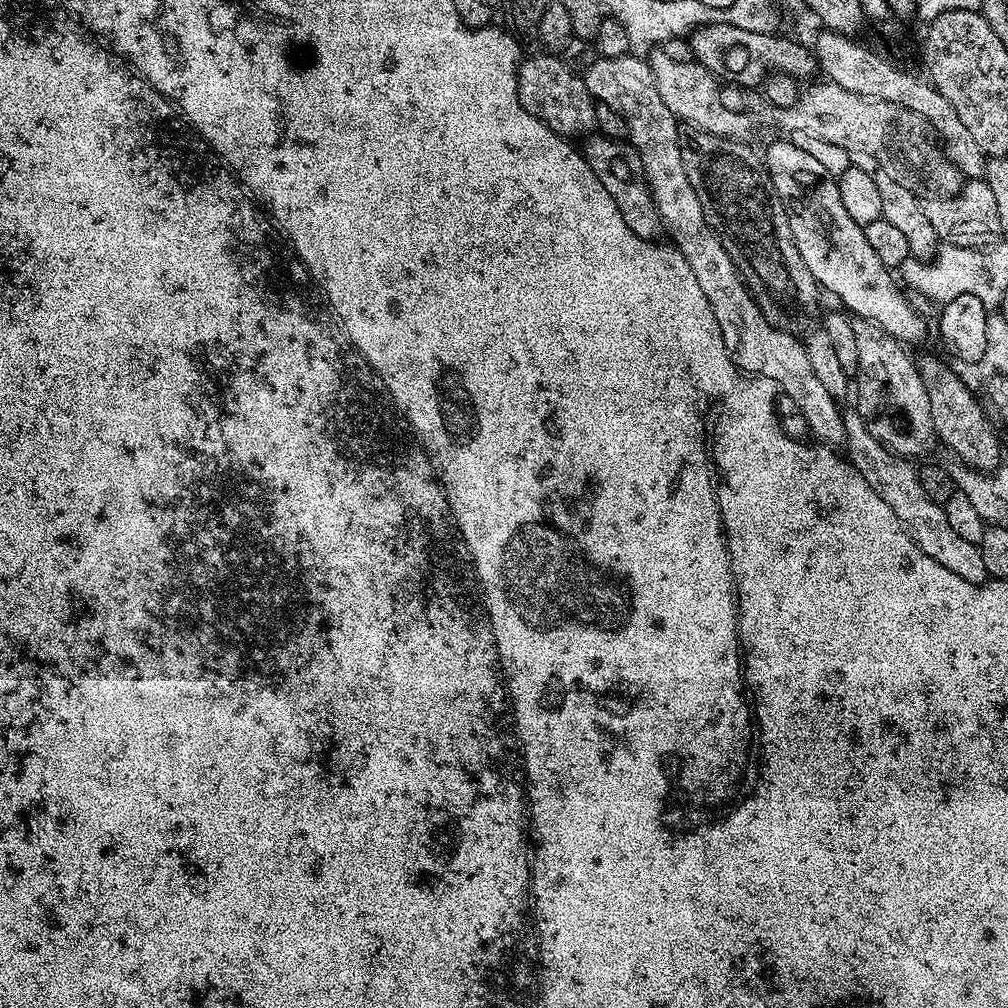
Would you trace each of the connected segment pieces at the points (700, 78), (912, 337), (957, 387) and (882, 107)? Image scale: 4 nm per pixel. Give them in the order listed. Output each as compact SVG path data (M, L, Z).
M668 50L649 51L646 59L652 68L658 94L662 94L662 102L666 102L666 110L670 110L670 114L674 114L681 125L689 124L689 129L709 132L727 140L747 141L752 132L752 124L744 112L735 112L728 106L721 81L710 70L697 64L695 59L675 60L664 51Z
M780 139L784 140L774 141L768 153L763 153L762 159L774 190L788 212L798 254L802 254L802 262L806 262L817 285L825 293L833 292L845 304L841 305L855 317L882 326L886 334L901 344L913 346L918 343L927 334L928 324L904 297L905 289L898 283L897 277L884 265L882 258L874 254L870 242L866 242L863 227L850 218L842 202L839 179L833 178L791 139Z
M936 356L919 357L918 360L922 386L926 386L926 394L930 394L930 418L934 422L936 440L944 443L956 455L955 459L959 463L977 468L979 472L995 472L1002 463L1000 436L991 418L984 413L983 406L976 401L975 394L947 364L949 361L944 360Z
M831 82L823 83L808 86L813 88L805 87L794 106L771 109L773 122L784 131L781 133L814 134L814 138L834 142L834 146L842 146L849 153L866 150L866 154L878 158L878 166L886 170L894 182L906 186L906 190L921 198L960 195L965 177L956 169L931 124L920 112L906 110L904 106L882 98L842 90L842 86Z

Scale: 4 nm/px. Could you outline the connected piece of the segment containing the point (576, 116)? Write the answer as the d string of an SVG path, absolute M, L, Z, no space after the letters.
M543 55L532 56L529 60L527 57L516 74L522 106L560 136L587 137L596 128L597 101L593 100L581 73L573 72L572 67L565 64L559 55Z

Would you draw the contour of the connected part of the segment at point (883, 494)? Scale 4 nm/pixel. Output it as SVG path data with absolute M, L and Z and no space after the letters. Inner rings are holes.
M855 410L844 412L844 439L852 467L862 478L866 478L866 482L870 482L870 490L874 490L874 494L878 494L878 498L882 498L882 502L894 510L898 522L922 550L922 554L930 554L934 562L946 566L948 570L954 570L954 574L971 584L985 583L989 575L986 562L982 562L980 545L958 538L958 533L950 527L950 522L946 522L944 505L935 504L926 495L926 490L922 490L919 471L915 467L911 468L907 459L893 456L886 446L882 446L882 442L870 434L866 422Z

